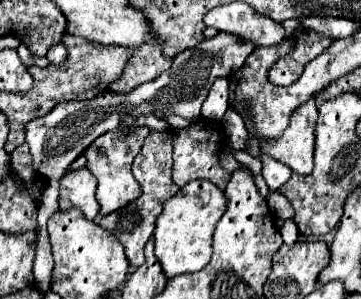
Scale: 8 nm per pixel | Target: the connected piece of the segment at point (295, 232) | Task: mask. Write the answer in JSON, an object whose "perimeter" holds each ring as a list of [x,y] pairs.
{"perimeter":[[[285,221],[283,229],[280,230],[280,234],[285,245],[293,245],[299,236],[299,229],[295,227],[293,221]]]}

